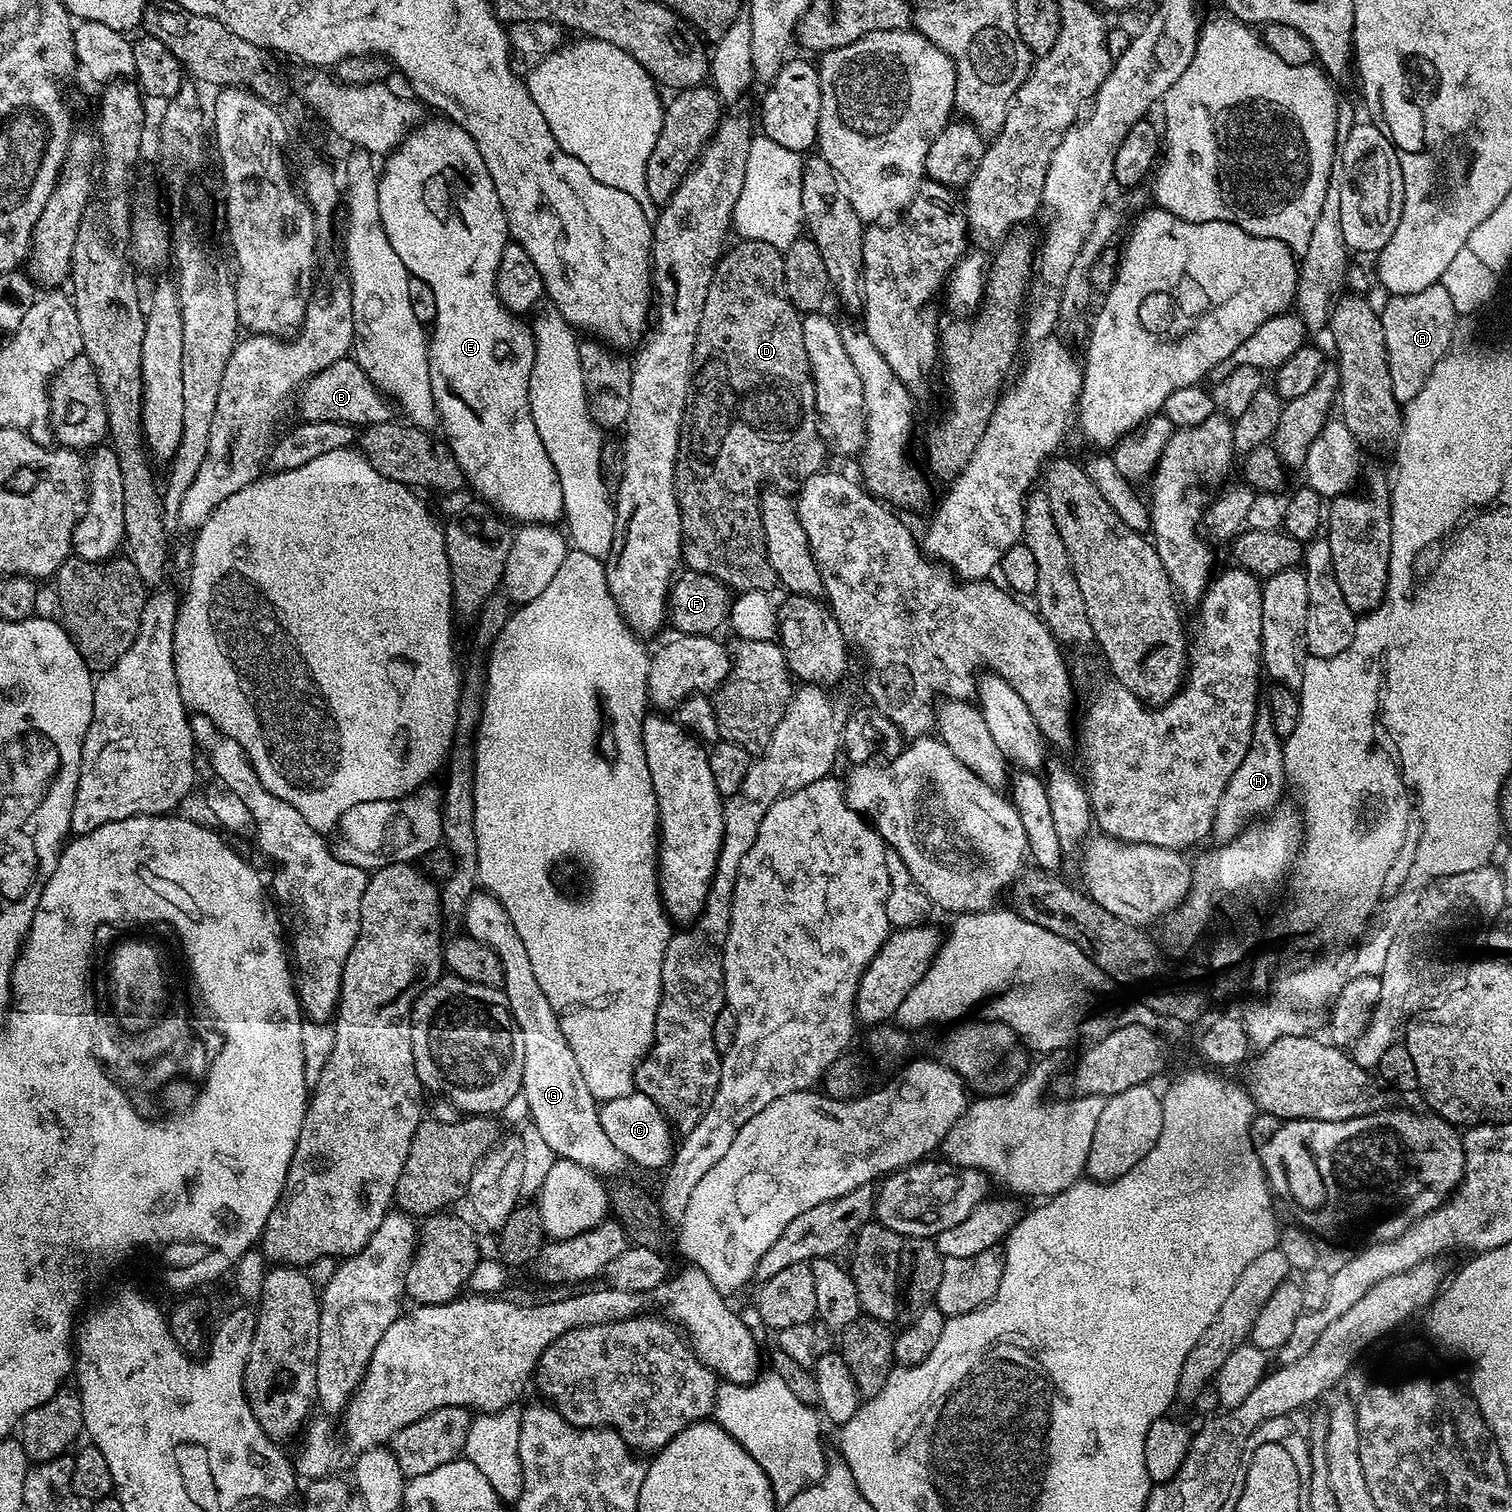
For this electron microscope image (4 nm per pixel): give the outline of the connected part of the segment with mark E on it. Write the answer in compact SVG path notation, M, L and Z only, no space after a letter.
M447 118L425 119L423 123L412 129L394 152L387 153L385 164L378 176L378 214L382 214L382 226L386 230L386 238L390 238L390 246L402 258L402 266L415 279L426 282L430 290L434 290L436 299L436 319L430 332L428 345L428 365L430 366L430 390L436 399L436 409L440 412L440 424L448 437L448 449L454 454L458 466L464 471L464 479L477 492L477 497L491 504L501 516L520 524L556 524L563 517L564 503L562 502L562 482L558 482L558 474L554 470L554 462L550 462L550 454L546 454L546 446L542 446L542 438L538 438L538 430L534 426L534 418L528 405L530 390L530 374L534 370L536 343L529 321L516 315L500 301L496 292L496 271L502 260L503 248L508 245L508 223L502 210L502 202L498 202L498 190L494 190L494 178L490 178L490 170L486 170L486 162L482 162L482 154L462 130L462 126L453 124Z

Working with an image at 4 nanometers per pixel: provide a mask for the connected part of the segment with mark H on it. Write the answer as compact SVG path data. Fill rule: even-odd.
M1259 709L1246 758L1235 770L1219 799L1212 823L1213 837L1218 838L1219 843L1227 843L1239 836L1248 823L1271 813L1281 803L1279 800L1284 792L1284 784L1286 788L1287 782L1282 738L1272 727L1272 718L1268 710Z

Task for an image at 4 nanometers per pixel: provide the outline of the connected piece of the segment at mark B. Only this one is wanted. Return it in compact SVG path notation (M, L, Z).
M345 358L326 366L317 376L312 376L300 389L301 417L304 420L325 420L326 422L346 422L353 426L384 424L393 419L394 404L380 391L380 387L364 373L355 359Z

